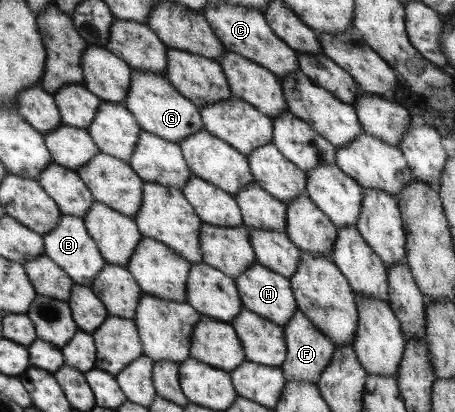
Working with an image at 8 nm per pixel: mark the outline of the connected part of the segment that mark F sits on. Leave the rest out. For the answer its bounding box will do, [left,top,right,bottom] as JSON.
[279,309,334,384]

